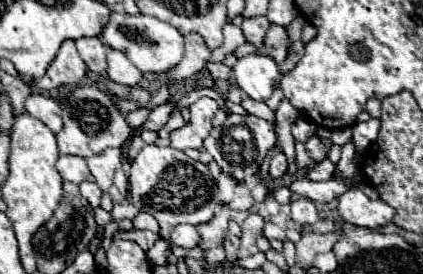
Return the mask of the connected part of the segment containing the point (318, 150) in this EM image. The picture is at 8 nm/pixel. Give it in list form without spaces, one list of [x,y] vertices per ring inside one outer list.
[[[313,136],[313,138],[309,138],[307,140],[307,152],[309,152],[309,156],[313,158],[313,160],[317,160],[317,162],[323,162],[325,158],[327,158],[327,146],[317,138],[317,136]]]

